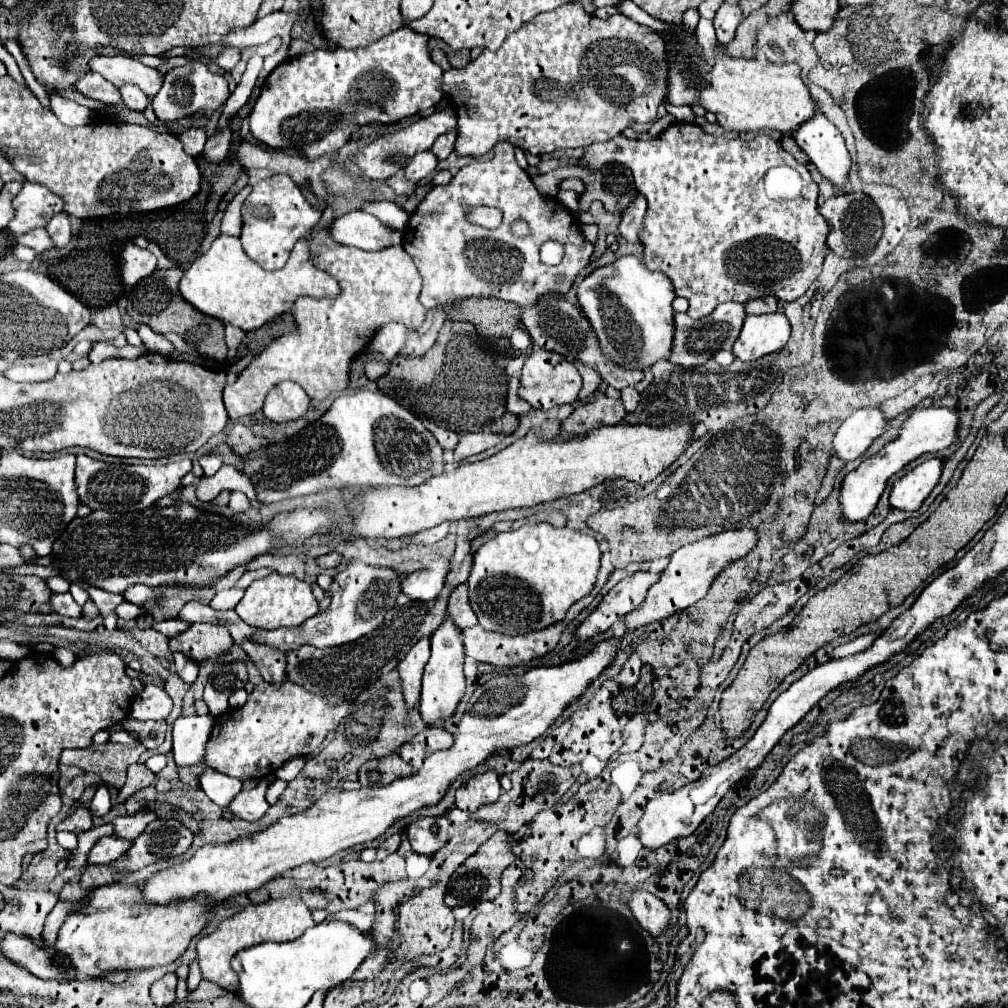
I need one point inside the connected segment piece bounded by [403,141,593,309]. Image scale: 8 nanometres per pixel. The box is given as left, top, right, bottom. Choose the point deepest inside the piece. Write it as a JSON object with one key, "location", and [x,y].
{"location":[457,259]}

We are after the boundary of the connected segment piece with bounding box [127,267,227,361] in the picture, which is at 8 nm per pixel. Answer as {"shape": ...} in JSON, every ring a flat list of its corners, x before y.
{"shape":[[173,267,173,269,157,269,153,271,147,279,139,281,127,295,127,315,135,321,135,323,145,323,149,325,155,333,177,333,181,337,185,337,187,343,191,343,195,347,195,351,199,351,201,355,207,355,215,361,223,361,227,355,227,345,225,345,225,335,223,335,223,323,217,321,215,317,197,313,197,309,193,309,189,303,181,301,179,297,179,279,181,279,181,269]]}

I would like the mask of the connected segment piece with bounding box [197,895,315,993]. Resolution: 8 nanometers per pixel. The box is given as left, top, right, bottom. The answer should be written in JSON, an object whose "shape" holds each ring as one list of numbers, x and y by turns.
{"shape":[[291,895,291,897,281,897,281,899,271,899,259,905,247,905,239,913,233,913,231,917,225,917,215,933,209,937,203,937,197,943,197,959,203,971,203,977,209,981,215,981,223,989,235,993,237,991,237,975,233,975,233,969,229,965,231,957,251,945,257,945,261,941,291,941,297,939,305,933,305,929,313,927,315,921,311,917,311,909,301,901,301,897]]}

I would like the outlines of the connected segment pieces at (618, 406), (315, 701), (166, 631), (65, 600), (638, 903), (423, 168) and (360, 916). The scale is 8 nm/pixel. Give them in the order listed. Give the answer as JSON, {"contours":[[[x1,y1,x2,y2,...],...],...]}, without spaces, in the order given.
{"contours":[[[597,391,595,399,585,403,583,407,577,407,563,423,561,423,561,435,557,439,571,439,573,435,585,435,591,429,603,427,603,425,617,425,627,415,621,399,611,399,605,393]],[[285,679,279,687,261,681,249,693,249,699,241,709,231,709,229,713,217,717,221,721,213,727,205,763,215,771,241,781,267,777,291,757,305,757,313,753,327,733,339,727,341,719,349,713,349,707,351,701,333,705,325,697,311,693,289,679]],[[169,619,169,621,163,621,163,623,159,623,159,625,153,625,153,627,171,639,172,637,176,636,177,633,185,631,185,629,189,627,189,623,183,623,181,619]],[[61,593,61,595,51,595,51,605,53,609,63,615,63,617,83,617,83,611,79,605,75,605,71,593]],[[645,889,631,891,627,897,627,907,631,909,633,917,639,921,643,929,653,933,655,937,661,935,661,931,669,923,669,909,667,905,653,893]],[[427,149,427,151,419,151,413,161,405,167,405,175,407,179,419,183,421,179,429,177,437,167,437,157,433,157,433,153]],[[339,911,337,915,329,915,329,917,327,917,327,921,333,921,333,919,345,921,345,923,357,927,357,929,363,931,363,933,369,931,369,929,371,929,371,923,373,923,373,915,365,915,365,913,361,913,361,911]]]}

